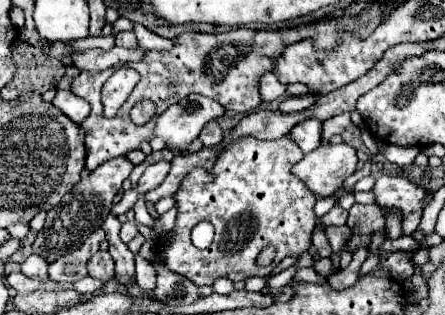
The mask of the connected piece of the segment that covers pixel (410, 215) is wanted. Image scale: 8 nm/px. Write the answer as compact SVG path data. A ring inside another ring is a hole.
M382 174L374 188L370 190L374 194L374 204L380 208L400 208L404 214L402 220L403 235L411 235L416 226L420 224L422 216L422 200L426 190L420 188L418 184L406 180L406 178L394 178Z

